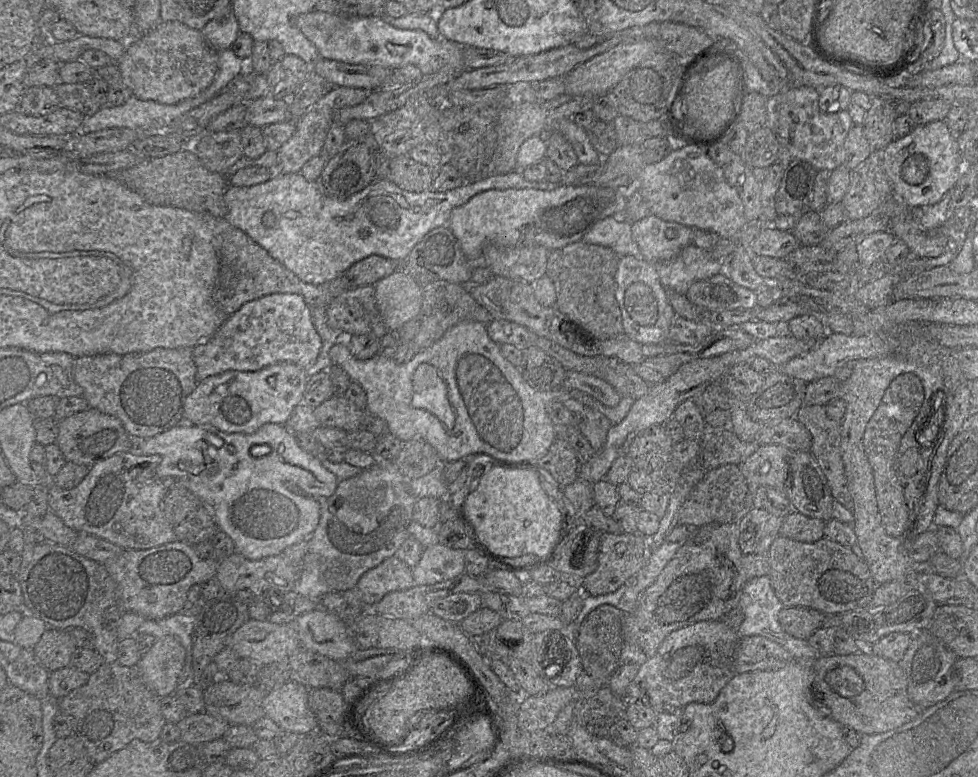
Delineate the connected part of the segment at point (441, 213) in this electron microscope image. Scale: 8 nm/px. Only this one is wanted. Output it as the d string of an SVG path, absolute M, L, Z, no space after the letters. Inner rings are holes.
M519 170L505 174L491 175L473 183L445 191L410 192L400 189L387 179L376 179L363 190L347 199L336 200L324 196L315 182L306 180L300 173L284 174L274 172L269 180L253 186L236 187L228 185L224 202L227 206L225 220L233 227L246 233L268 254L293 272L301 281L320 285L337 278L354 263L371 255L378 255L403 263L413 247L431 230L448 226L454 208L468 202L473 196L491 189L509 188L548 190L556 185L549 182L529 182Z

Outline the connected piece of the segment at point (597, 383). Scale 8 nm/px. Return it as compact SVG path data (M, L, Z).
M567 371L564 387L586 393L608 407L617 406L622 398L604 379L577 371Z

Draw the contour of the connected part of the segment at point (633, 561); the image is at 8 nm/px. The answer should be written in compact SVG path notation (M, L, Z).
M602 533L597 568L582 580L585 595L603 595L616 591L635 576L648 562L650 539L640 533Z

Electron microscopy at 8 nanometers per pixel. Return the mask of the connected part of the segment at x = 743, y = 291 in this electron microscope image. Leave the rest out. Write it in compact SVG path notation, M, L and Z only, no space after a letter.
M721 273L693 283L686 295L704 311L760 308L757 292L737 284Z

